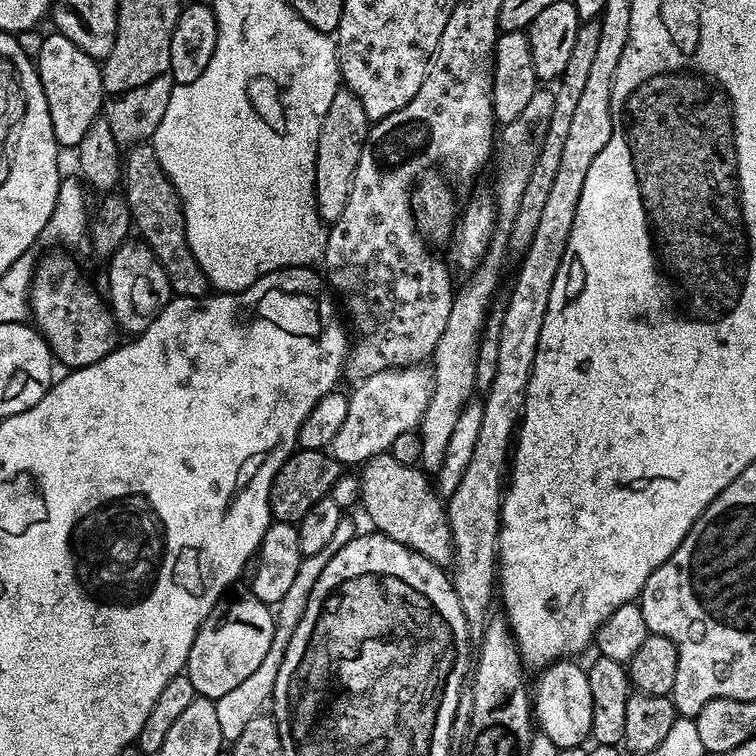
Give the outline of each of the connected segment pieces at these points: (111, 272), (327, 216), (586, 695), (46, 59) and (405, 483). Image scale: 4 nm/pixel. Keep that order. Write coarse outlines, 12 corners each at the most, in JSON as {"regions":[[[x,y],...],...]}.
{"regions":[[[148,245],[107,261],[106,300],[124,334],[145,332],[174,293]],[[339,88],[316,151],[316,205],[342,218],[370,121]],[[557,660],[534,684],[534,720],[557,748],[592,734],[588,673]],[[57,31],[34,63],[56,143],[74,150],[104,106],[104,73]],[[385,454],[358,475],[379,535],[451,565],[448,509],[419,467]]]}

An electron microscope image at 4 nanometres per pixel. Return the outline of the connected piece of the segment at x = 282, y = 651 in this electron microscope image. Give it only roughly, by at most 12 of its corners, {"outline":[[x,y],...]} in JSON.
{"outline":[[341,518],[330,542],[301,559],[275,605],[266,658],[216,700],[218,726],[235,742],[272,699],[282,658],[318,574],[356,535]]}

